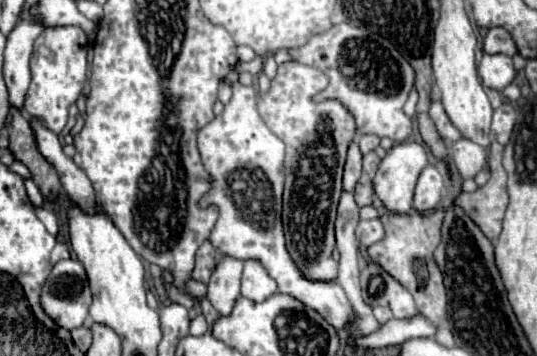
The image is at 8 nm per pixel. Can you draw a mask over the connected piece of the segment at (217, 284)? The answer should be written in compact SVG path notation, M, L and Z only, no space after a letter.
M221 256L221 260L217 262L213 270L207 298L217 308L217 312L223 316L231 312L235 298L239 298L241 272L243 272L243 262L237 258L229 258L229 256Z

